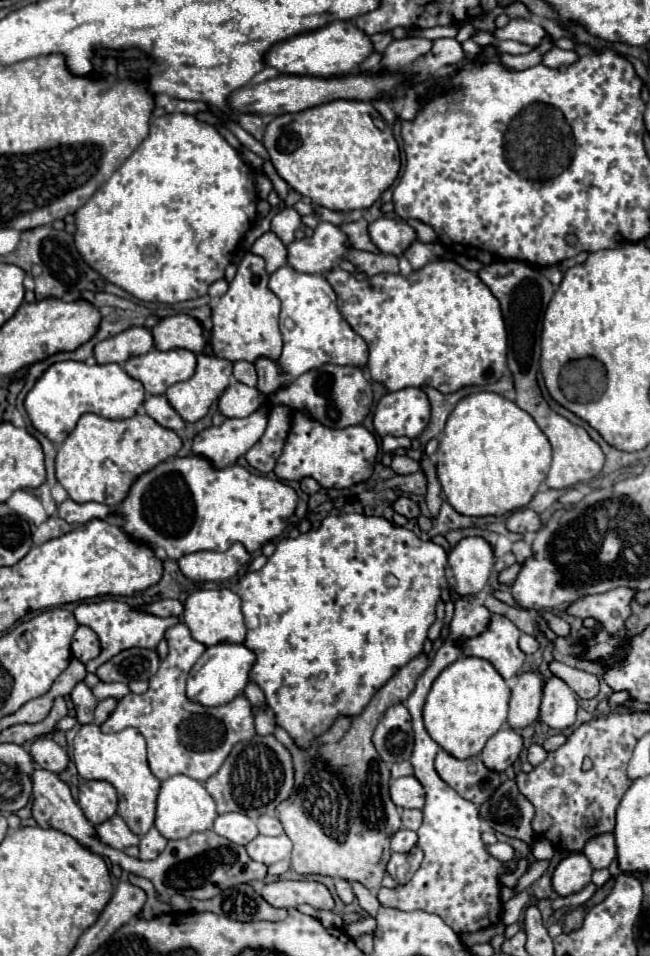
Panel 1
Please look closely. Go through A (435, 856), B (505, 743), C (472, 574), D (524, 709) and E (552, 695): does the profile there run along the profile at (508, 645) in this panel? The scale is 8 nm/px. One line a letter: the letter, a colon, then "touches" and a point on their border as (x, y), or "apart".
A: touches (475, 636)
B: apart
C: apart
D: touches (518, 673)
E: apart

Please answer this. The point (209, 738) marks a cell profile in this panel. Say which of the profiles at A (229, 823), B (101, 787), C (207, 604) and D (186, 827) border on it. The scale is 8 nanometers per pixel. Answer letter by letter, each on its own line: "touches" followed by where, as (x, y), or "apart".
A: apart
B: apart
C: touches (192, 634)
D: touches (183, 774)

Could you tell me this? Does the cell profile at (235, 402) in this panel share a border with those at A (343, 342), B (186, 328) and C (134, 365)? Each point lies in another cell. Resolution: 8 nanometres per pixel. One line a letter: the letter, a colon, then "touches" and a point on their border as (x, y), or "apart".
A: touches (261, 392)
B: apart
C: apart

